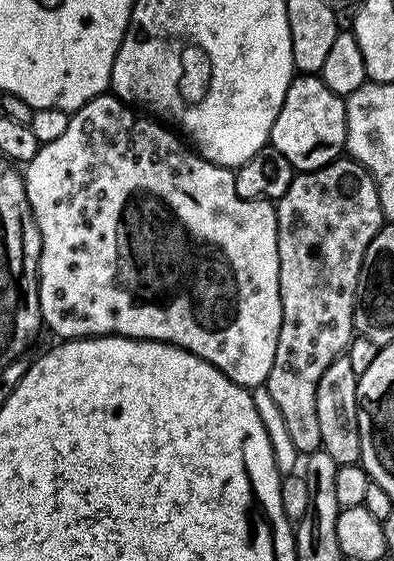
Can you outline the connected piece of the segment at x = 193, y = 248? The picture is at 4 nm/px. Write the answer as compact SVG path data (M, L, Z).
M113 93L97 95L67 119L70 120L66 128L55 139L47 143L45 140L39 146L36 157L32 157L32 161L24 167L28 205L42 238L38 258L38 300L45 330L58 335L54 337L62 341L89 339L95 335L123 335L129 339L154 339L157 343L172 343L208 361L241 387L253 389L263 386L268 373L272 373L272 360L276 357L276 341L280 341L282 320L278 212L275 204L268 199L240 197L240 193L236 193L236 181L231 168L221 167L202 158L169 126L139 113Z

